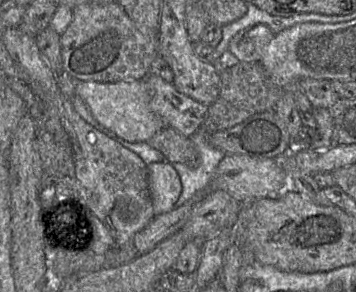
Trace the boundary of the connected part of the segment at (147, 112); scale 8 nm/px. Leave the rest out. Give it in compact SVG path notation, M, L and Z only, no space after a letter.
M144 79L105 83L80 81L75 88L75 95L85 102L101 125L128 142L147 142L166 127L151 108L151 92Z

